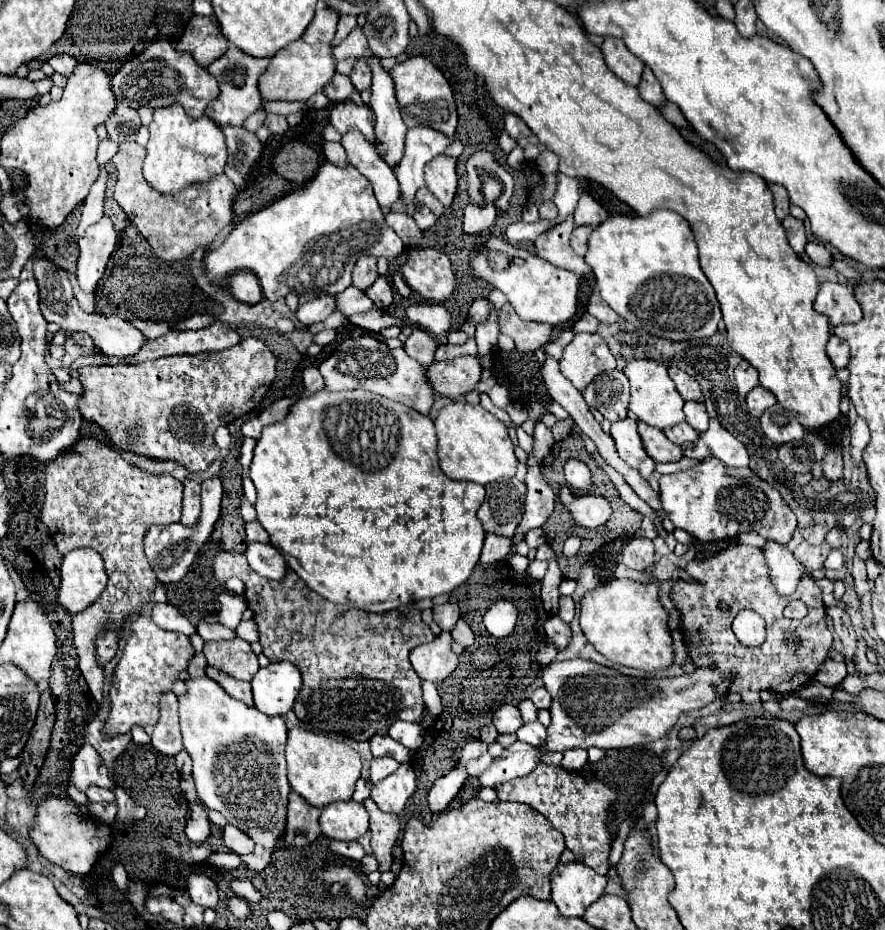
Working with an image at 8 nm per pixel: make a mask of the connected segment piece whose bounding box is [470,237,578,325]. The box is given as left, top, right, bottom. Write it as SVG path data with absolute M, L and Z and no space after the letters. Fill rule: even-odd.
M490 237L484 243L482 249L504 249L510 257L522 259L522 263L510 265L506 271L500 271L500 273L494 273L488 267L486 255L476 255L476 257L470 259L472 271L478 277L486 279L496 289L500 289L508 297L508 303L514 307L514 311L518 313L520 319L558 325L558 323L566 323L566 321L570 321L574 317L576 301L578 301L578 277L572 271L564 271L560 267L554 267L552 263L544 261L542 257L538 257L538 255L534 255L530 251L512 247L509 242L496 237Z

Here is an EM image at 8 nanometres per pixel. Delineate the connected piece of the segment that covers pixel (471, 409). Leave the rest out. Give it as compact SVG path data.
M452 401L440 409L440 415L434 423L438 433L440 467L450 479L466 479L488 485L504 477L514 477L518 459L514 455L514 445L508 437L508 429L492 413L482 409L482 405Z

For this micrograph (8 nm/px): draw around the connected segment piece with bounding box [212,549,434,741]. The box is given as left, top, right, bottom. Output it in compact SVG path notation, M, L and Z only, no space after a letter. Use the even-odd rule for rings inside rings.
M218 549L214 559L214 577L228 579L238 577L244 581L246 603L254 613L254 621L260 631L260 645L262 653L270 661L290 661L302 673L302 687L300 695L294 701L294 713L300 719L302 727L328 735L332 739L354 739L354 741L368 741L372 735L386 735L388 727L398 721L422 721L422 687L416 671L410 665L410 651L412 647L430 643L434 633L430 627L420 619L420 609L414 603L408 603L400 609L388 613L366 613L354 607L336 605L314 593L306 583L292 571L286 571L284 581L270 581L260 577L246 561L244 553L230 553Z

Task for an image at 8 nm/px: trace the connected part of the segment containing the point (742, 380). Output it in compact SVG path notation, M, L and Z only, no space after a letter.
M742 361L736 371L734 371L734 377L736 377L736 387L738 387L738 393L742 397L748 395L748 391L752 391L760 381L758 381L758 371L748 363L748 361Z

